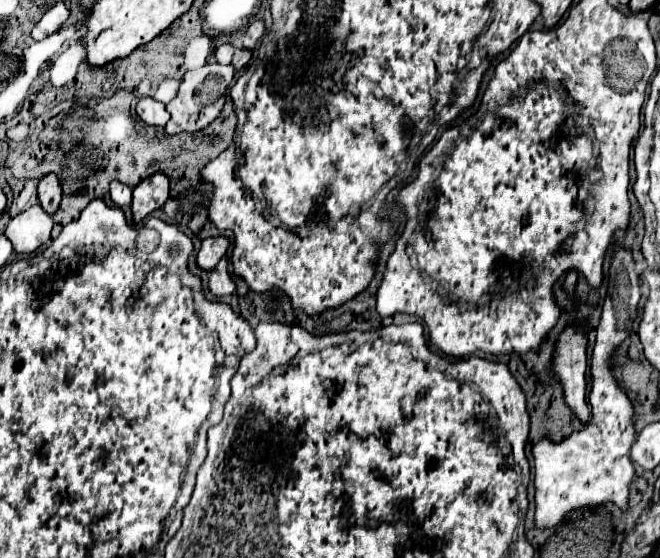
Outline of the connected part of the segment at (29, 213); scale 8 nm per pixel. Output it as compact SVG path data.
M35 204L29 210L17 214L9 222L5 236L11 240L15 252L31 254L49 240L51 228L53 228L53 216L43 212L43 208Z

